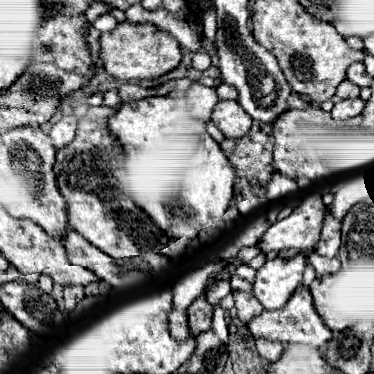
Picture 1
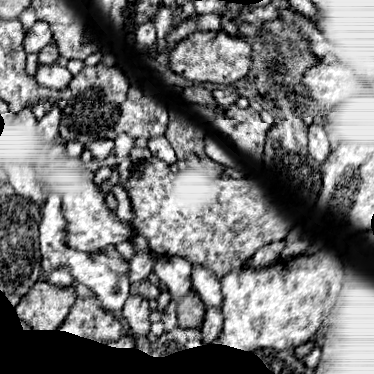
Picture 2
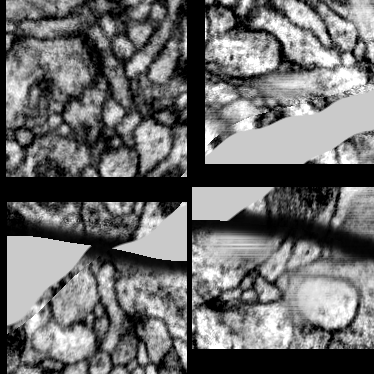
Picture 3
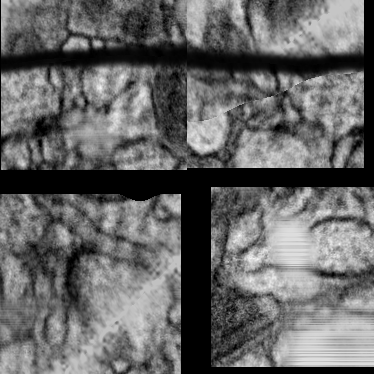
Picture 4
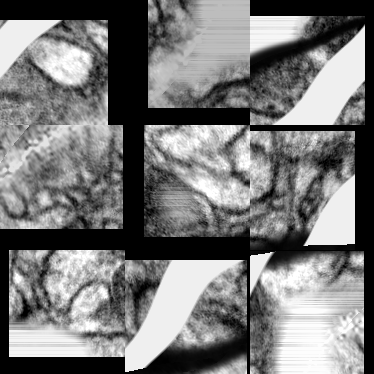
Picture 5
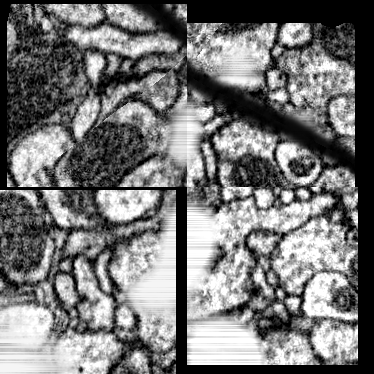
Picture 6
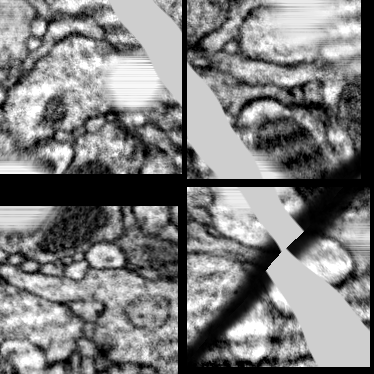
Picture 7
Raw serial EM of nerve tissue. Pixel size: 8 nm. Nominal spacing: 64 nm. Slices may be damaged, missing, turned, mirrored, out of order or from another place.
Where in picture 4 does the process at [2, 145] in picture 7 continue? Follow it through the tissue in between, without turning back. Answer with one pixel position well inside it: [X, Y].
[158, 368]

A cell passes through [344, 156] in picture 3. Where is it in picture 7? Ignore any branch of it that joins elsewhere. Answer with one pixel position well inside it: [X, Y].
[338, 139]

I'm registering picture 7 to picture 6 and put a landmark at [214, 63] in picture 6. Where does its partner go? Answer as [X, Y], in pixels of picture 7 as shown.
[95, 14]

